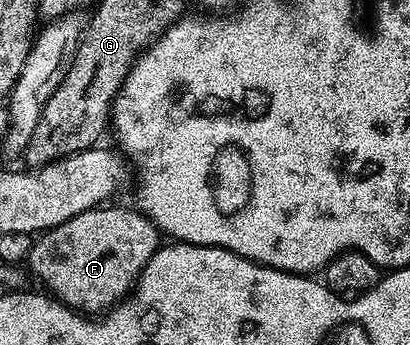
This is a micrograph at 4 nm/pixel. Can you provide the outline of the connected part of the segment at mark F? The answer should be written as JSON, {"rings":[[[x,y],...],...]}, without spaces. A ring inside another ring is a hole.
{"rings":[[[103,204],[95,209],[85,210],[72,216],[72,220],[64,220],[64,224],[39,233],[25,260],[25,265],[30,266],[31,272],[47,286],[43,287],[53,297],[63,306],[69,306],[71,310],[86,316],[98,316],[119,305],[133,291],[148,260],[162,244],[158,226],[145,213],[114,205]]]}

